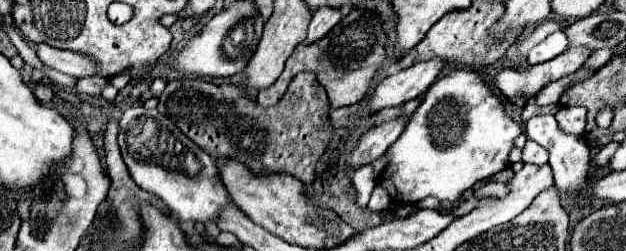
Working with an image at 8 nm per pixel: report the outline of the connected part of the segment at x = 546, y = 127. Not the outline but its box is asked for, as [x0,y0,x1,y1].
[527,115,591,195]

